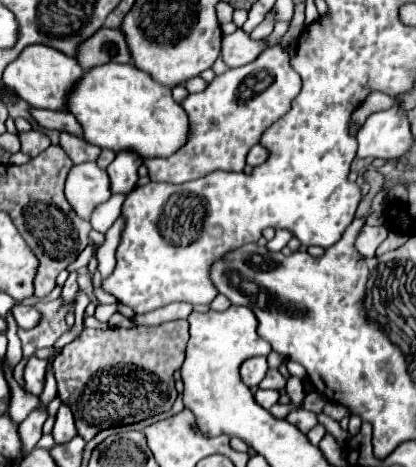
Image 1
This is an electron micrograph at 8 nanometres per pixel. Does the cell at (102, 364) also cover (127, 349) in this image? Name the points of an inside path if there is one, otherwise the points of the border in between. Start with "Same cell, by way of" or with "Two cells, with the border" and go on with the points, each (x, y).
Same cell, by way of (116, 359)

